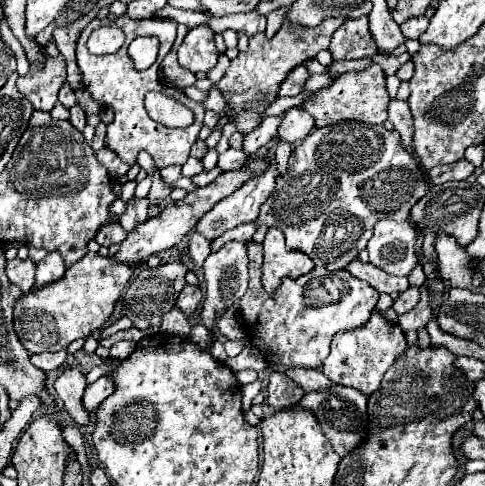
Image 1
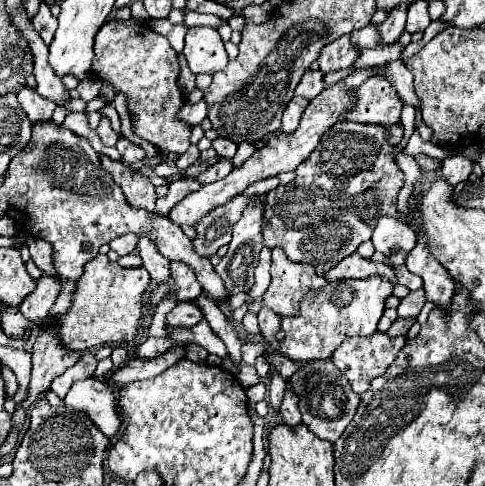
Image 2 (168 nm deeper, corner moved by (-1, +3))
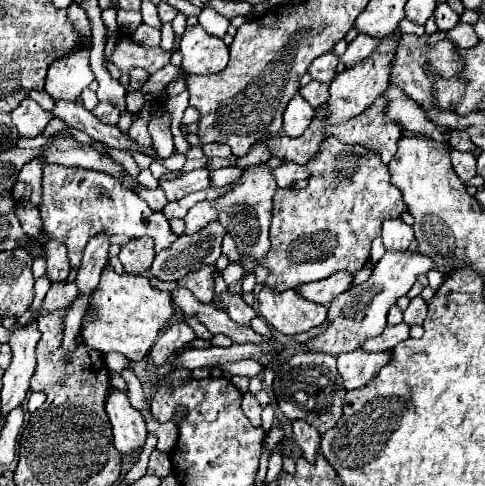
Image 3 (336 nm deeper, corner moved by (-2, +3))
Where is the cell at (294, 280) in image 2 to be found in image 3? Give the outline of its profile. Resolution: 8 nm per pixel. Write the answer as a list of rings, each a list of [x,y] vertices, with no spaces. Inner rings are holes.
[[[263,287],[259,293],[259,311],[283,335],[305,333],[327,319],[327,307],[305,301],[295,289],[273,293],[269,287]]]

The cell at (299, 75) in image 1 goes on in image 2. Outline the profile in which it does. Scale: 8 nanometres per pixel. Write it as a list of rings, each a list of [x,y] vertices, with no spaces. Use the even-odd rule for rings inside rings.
[[[308,69],[308,71],[302,75],[302,79],[300,79],[300,83],[298,83],[298,87],[296,87],[294,93],[296,93],[298,97],[314,99],[314,97],[322,91],[322,77],[324,77],[324,73],[322,73],[320,69],[316,69],[316,71]]]

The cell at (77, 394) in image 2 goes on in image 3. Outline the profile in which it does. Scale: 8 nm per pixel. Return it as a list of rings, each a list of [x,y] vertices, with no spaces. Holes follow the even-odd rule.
[[[117,389],[107,397],[105,411],[113,425],[115,449],[123,455],[139,455],[147,439],[147,427],[141,413],[133,409],[127,395]]]

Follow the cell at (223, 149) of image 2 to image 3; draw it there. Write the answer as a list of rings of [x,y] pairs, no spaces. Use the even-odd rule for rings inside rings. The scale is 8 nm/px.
[[[205,145],[203,153],[207,157],[231,157],[231,149],[227,149],[227,145]]]

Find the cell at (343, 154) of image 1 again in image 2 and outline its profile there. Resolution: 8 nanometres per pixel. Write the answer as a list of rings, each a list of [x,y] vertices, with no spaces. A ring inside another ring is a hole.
[[[342,121],[322,135],[322,141],[306,161],[296,167],[296,179],[288,185],[278,185],[266,193],[266,213],[262,219],[262,239],[266,247],[282,247],[290,261],[308,263],[318,275],[326,275],[344,257],[354,253],[362,241],[372,237],[378,217],[390,215],[400,219],[396,199],[404,185],[404,173],[394,161],[394,147],[386,141],[384,125],[362,125]]]

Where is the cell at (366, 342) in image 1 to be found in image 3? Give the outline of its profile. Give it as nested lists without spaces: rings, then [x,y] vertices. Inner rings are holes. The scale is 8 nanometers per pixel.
[[[363,349],[343,353],[337,357],[337,369],[343,377],[343,387],[347,391],[367,385],[379,369],[389,361],[389,351],[385,353],[367,353]]]

